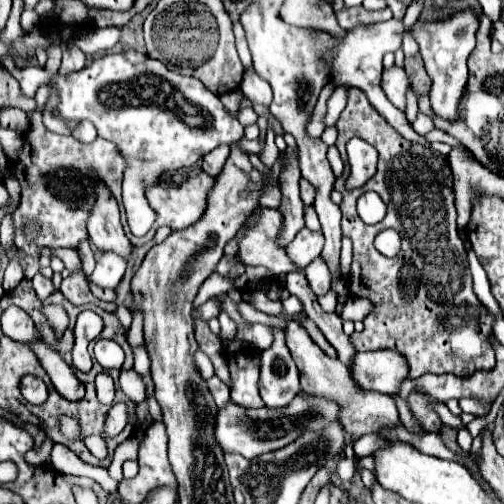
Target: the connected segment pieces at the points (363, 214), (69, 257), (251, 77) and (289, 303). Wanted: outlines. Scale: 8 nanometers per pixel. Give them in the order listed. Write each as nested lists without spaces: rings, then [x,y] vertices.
[[[364,192],[358,198],[358,216],[366,224],[378,224],[386,216],[386,204],[376,192]]]
[[[52,248],[50,252],[52,252],[54,256],[58,256],[58,258],[66,264],[66,268],[78,268],[78,266],[80,266],[78,254],[76,254],[74,250],[70,250],[70,248]]]
[[[252,68],[244,70],[244,78],[242,78],[242,84],[240,84],[240,90],[244,92],[244,96],[252,104],[270,106],[270,102],[272,102],[272,90],[270,90],[268,82],[264,82],[258,74],[254,74]]]
[[[291,295],[289,298],[284,300],[282,304],[283,304],[284,313],[287,316],[291,316],[293,314],[303,311],[302,310],[303,305],[295,295]]]

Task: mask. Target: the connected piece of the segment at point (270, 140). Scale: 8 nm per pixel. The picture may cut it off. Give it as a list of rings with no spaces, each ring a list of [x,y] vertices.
[[[270,127],[267,128],[267,134],[265,138],[265,147],[262,152],[258,155],[260,160],[268,167],[271,167],[274,162],[276,162],[279,156],[279,149],[275,144],[275,136],[274,132]]]

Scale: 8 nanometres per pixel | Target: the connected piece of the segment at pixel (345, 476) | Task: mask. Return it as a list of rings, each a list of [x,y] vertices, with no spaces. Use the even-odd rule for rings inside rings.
[[[349,442],[344,448],[346,458],[342,459],[337,466],[336,473],[338,474],[341,482],[350,482],[356,471],[356,458],[353,451],[354,442]]]

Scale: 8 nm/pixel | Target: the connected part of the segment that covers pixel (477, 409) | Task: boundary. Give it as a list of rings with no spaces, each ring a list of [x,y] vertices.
[[[468,398],[468,400],[460,400],[460,408],[462,408],[462,412],[468,412],[468,414],[482,414],[484,410],[486,410],[486,406],[484,404],[480,404],[480,402],[476,402],[476,400],[472,400],[472,398]]]

